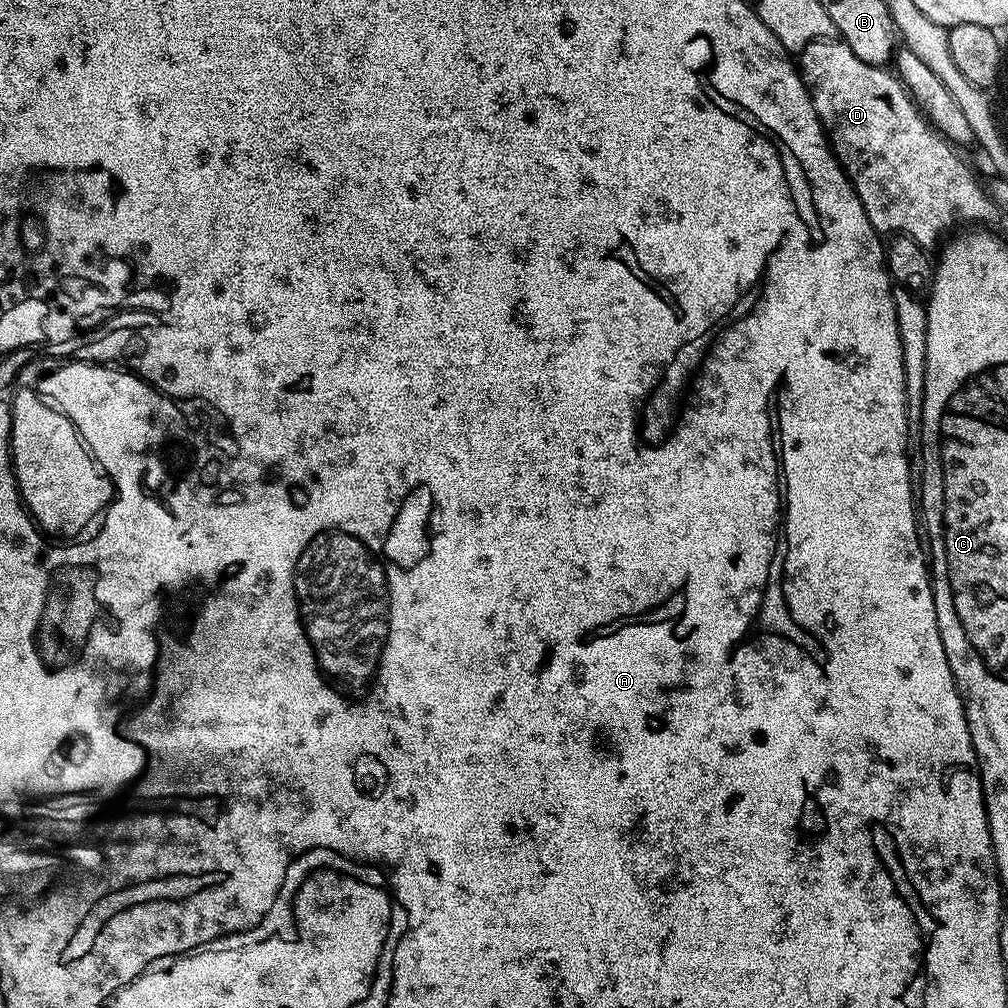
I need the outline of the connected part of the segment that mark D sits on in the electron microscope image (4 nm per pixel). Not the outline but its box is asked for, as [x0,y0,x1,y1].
[798,40,998,250]

